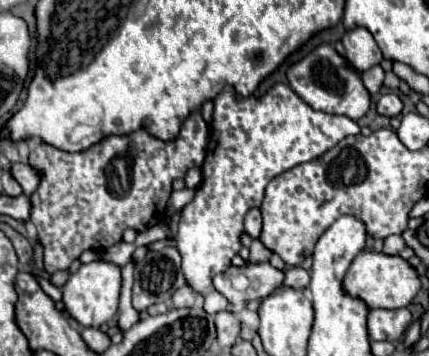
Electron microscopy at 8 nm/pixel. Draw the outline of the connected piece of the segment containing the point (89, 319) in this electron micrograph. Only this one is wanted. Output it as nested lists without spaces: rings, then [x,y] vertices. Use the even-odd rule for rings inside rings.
[[[92,260],[88,264],[82,264],[78,272],[70,276],[70,280],[64,284],[64,306],[70,312],[72,318],[76,318],[82,326],[98,328],[112,320],[112,316],[118,312],[118,298],[122,288],[122,276],[120,266],[106,262],[106,260]]]

